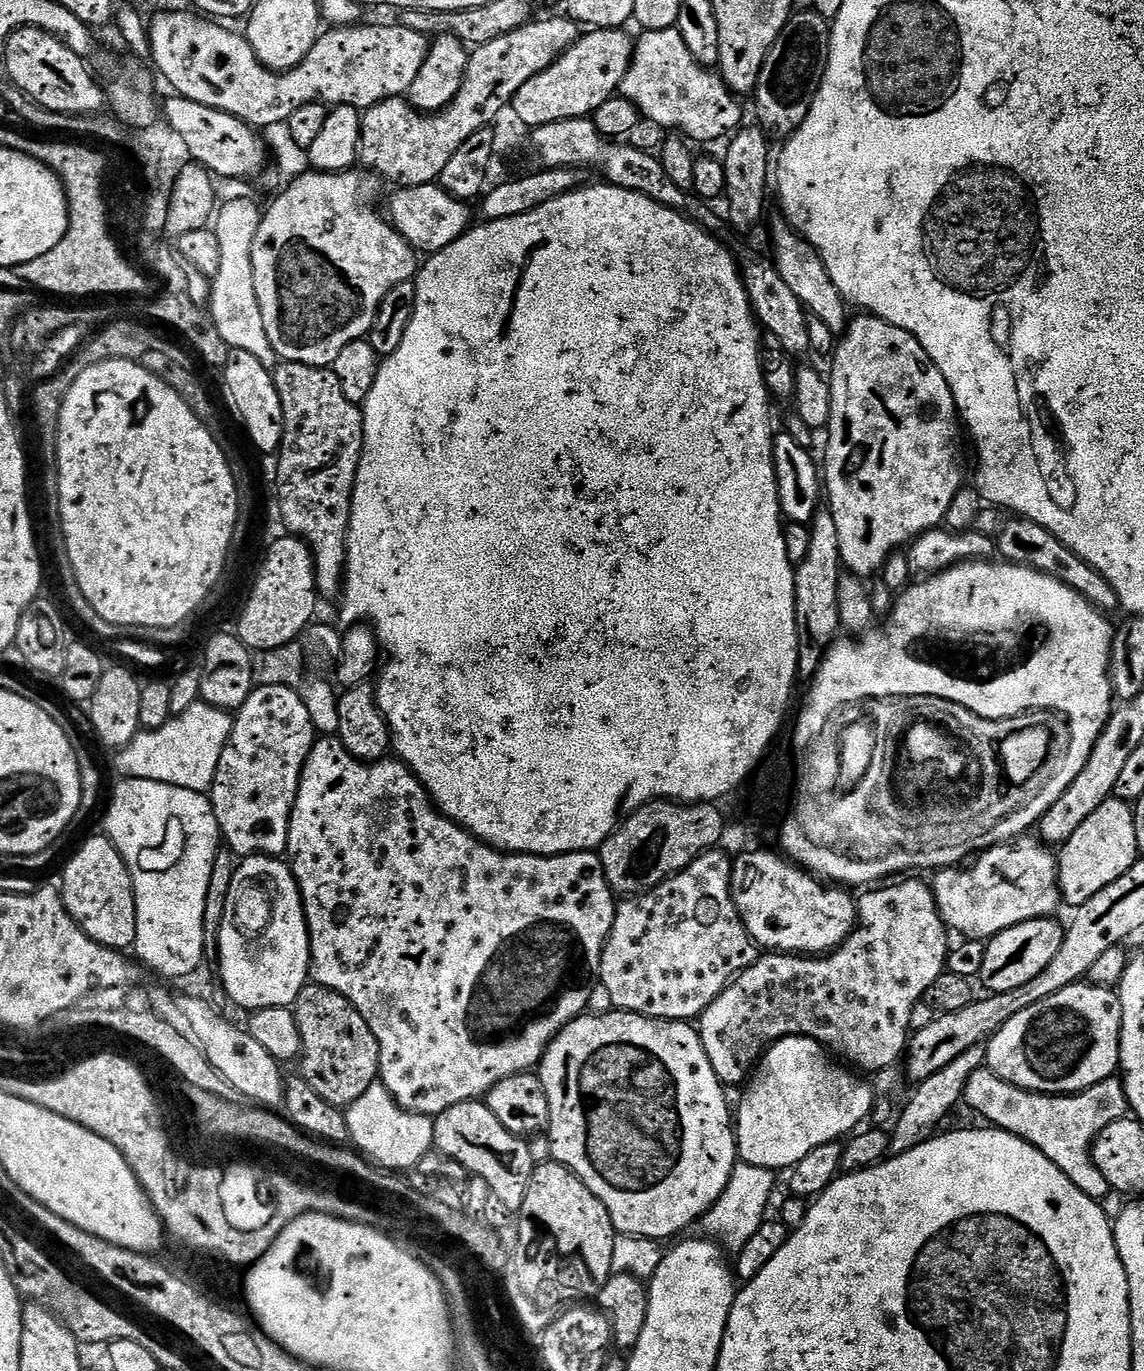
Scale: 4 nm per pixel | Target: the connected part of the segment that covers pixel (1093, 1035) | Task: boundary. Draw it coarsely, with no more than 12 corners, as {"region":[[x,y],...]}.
{"region":[[1077,982],[1014,1014],[986,1064],[1075,1094],[1120,1066],[1120,997]]}

